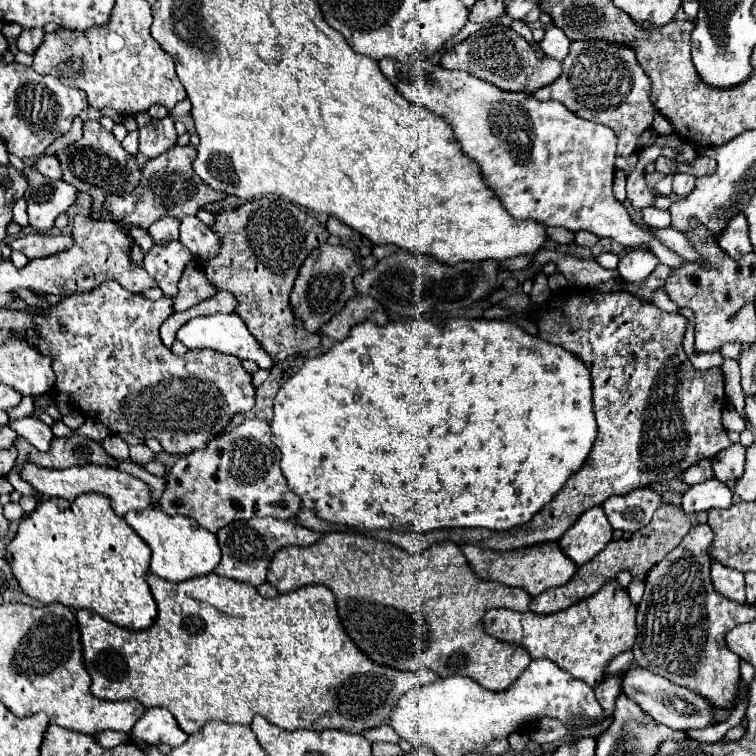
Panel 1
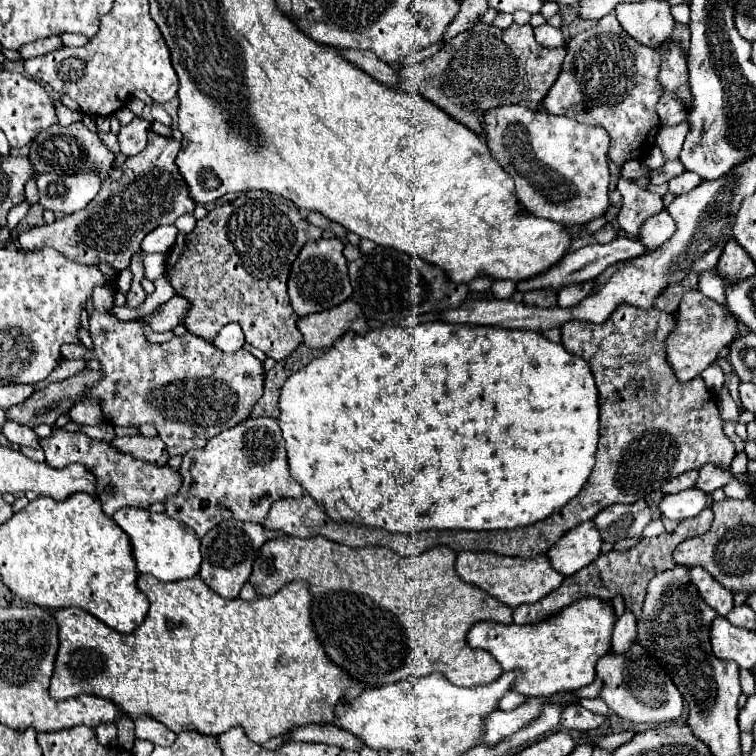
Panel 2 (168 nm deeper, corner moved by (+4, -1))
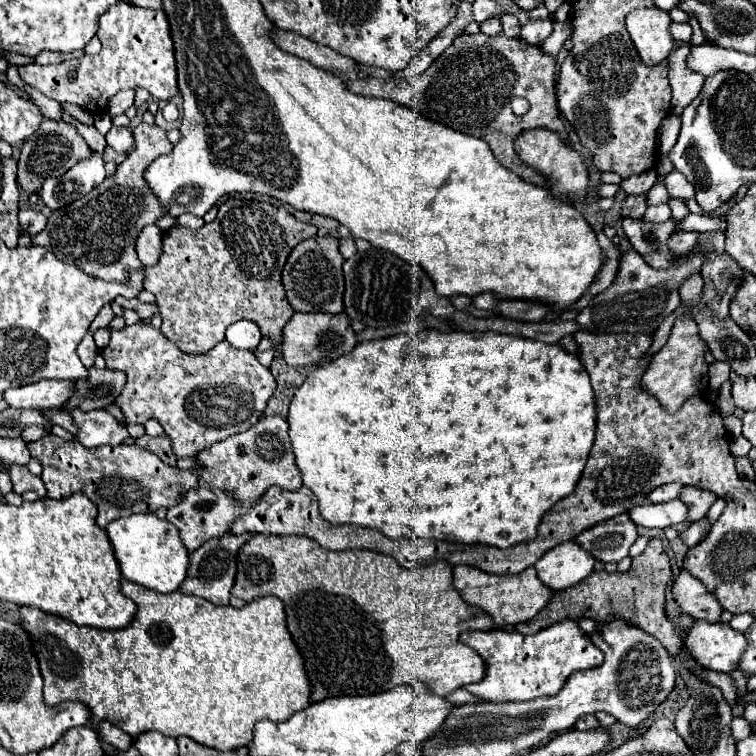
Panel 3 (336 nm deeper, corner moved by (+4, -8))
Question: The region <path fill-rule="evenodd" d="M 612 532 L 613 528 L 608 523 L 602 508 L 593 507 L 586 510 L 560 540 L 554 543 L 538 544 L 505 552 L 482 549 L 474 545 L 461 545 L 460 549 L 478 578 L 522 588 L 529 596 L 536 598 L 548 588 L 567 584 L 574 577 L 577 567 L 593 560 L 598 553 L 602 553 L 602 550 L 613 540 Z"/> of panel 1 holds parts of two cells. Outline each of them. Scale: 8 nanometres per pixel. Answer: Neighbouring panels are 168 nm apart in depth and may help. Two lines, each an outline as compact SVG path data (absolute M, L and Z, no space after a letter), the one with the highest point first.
M593 507L580 516L576 523L558 540L562 553L580 567L602 553L612 539L613 528L601 507Z
M558 541L554 543L538 544L522 549L499 552L482 549L474 545L461 545L470 568L482 580L500 582L505 586L522 588L529 596L536 598L548 588L555 588L567 584L576 572L576 565L560 550Z

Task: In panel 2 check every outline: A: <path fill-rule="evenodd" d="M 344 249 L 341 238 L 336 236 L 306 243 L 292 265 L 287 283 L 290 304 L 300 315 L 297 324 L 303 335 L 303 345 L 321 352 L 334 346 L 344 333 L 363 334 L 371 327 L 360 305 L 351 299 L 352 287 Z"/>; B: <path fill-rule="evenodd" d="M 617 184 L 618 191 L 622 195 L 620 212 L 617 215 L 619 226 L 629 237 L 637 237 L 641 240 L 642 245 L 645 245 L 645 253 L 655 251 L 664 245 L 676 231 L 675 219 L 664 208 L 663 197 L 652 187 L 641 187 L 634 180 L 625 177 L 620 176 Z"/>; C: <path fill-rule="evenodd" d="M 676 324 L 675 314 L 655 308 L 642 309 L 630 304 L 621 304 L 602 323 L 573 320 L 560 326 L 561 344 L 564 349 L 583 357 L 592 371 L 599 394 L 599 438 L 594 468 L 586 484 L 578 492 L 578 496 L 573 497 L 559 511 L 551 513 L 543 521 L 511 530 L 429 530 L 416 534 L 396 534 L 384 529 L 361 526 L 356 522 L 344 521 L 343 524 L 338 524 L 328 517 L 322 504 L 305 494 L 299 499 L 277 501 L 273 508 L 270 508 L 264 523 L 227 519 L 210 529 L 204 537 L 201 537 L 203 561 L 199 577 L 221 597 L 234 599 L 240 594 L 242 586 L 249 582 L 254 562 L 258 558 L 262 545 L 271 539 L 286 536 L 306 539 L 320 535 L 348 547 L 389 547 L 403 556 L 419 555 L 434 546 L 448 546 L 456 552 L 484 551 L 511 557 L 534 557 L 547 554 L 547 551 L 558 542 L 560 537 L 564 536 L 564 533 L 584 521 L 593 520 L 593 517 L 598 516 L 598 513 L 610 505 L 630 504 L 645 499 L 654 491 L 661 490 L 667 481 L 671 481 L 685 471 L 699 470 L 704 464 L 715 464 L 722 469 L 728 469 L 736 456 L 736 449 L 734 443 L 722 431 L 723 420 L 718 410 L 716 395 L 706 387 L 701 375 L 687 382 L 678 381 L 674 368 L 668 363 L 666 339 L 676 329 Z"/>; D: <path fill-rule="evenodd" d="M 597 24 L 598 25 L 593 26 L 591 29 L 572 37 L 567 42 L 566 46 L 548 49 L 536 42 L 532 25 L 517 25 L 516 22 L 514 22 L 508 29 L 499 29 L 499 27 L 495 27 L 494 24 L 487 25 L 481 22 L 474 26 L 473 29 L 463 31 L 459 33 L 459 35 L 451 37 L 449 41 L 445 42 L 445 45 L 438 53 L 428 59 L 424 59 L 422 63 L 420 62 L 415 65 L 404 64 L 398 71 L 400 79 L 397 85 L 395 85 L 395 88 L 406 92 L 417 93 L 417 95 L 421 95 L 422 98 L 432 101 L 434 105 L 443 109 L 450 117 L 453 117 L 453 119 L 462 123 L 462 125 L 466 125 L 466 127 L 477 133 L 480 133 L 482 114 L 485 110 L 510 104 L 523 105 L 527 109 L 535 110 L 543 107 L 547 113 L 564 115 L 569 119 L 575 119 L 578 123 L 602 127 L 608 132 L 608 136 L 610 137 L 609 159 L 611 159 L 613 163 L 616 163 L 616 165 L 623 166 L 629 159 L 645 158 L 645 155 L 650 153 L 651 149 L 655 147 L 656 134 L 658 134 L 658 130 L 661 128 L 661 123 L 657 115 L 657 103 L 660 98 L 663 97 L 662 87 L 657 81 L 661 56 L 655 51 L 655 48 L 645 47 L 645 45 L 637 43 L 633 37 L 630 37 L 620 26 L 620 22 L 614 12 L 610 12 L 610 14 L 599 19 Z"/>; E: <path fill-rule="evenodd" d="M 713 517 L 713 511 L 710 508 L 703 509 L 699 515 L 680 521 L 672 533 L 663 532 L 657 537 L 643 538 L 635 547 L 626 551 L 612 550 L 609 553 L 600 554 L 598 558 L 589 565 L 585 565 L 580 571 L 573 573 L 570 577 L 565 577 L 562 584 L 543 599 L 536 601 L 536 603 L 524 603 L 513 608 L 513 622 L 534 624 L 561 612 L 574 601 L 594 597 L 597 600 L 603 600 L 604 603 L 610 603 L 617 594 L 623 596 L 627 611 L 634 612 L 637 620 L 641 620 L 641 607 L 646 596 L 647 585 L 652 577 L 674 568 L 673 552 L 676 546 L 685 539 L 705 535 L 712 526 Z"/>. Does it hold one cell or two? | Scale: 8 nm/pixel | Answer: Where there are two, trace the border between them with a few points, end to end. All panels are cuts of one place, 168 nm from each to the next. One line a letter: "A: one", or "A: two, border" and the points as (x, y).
A: two, border (350, 298), (348, 297), (332, 308), (300, 317)
B: two, border (663, 208), (648, 216), (641, 223), (636, 236)
C: two, border (260, 524), (270, 529), (284, 532), (287, 535)
D: two, border (565, 46), (566, 54), (560, 71), (541, 100), (542, 106)
E: one

